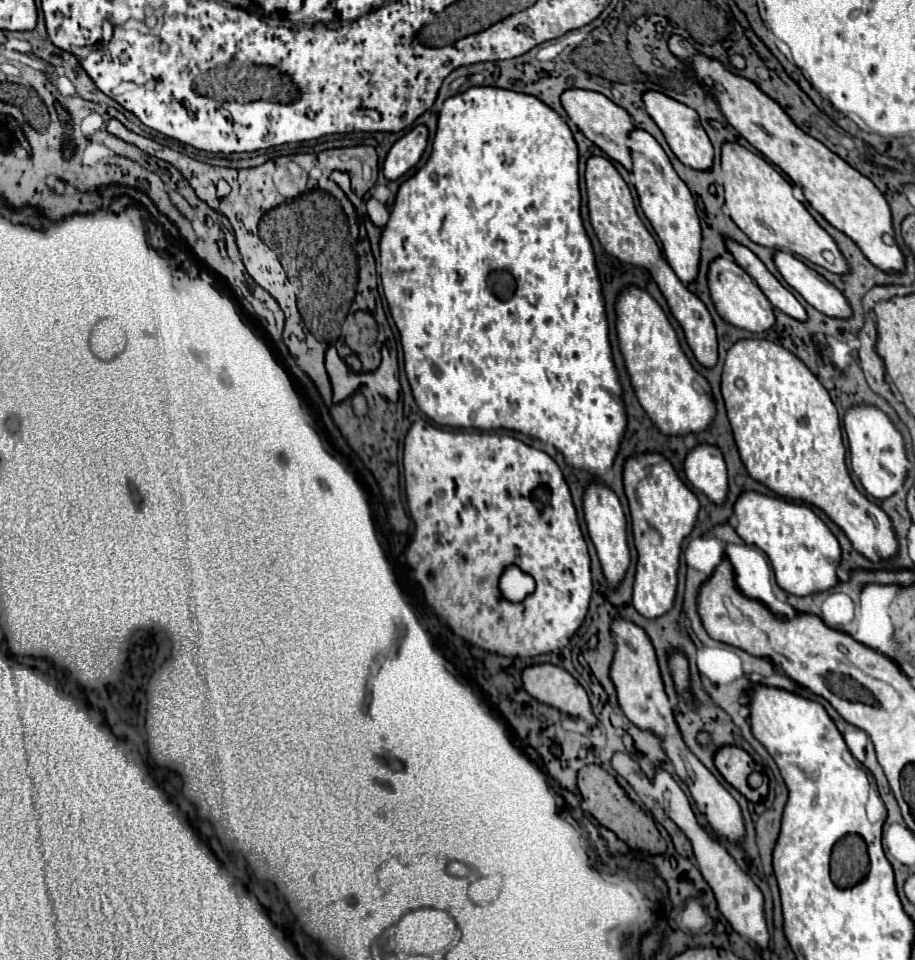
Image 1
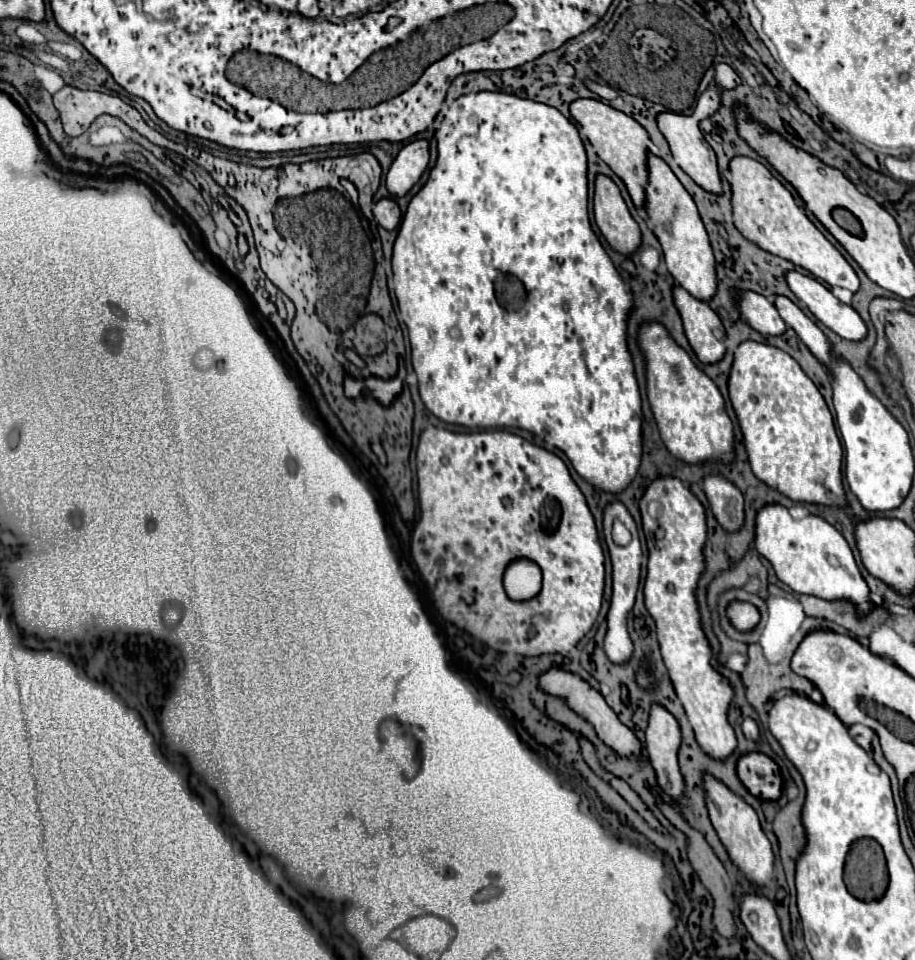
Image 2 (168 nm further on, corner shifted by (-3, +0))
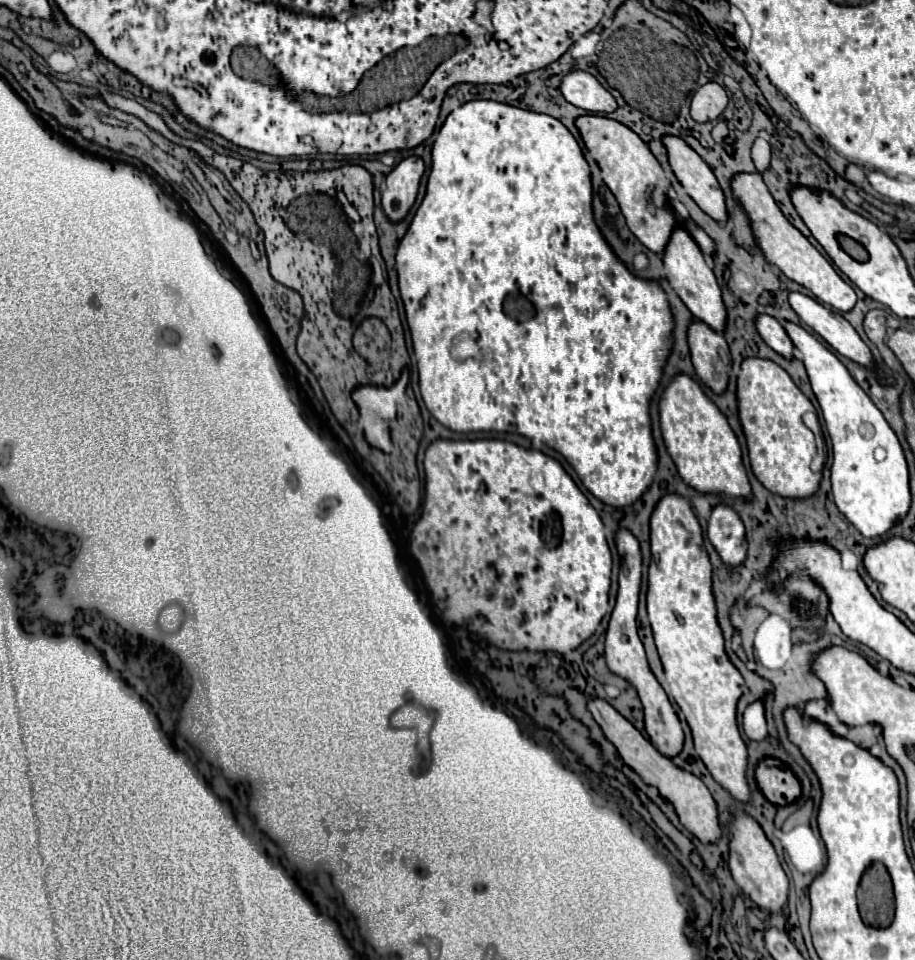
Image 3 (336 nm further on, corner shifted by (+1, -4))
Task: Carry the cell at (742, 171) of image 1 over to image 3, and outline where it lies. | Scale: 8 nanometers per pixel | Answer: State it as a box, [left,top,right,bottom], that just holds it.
[732,173,854,311]

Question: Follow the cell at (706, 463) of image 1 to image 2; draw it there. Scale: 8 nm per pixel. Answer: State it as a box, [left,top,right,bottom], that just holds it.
[704,475,744,531]

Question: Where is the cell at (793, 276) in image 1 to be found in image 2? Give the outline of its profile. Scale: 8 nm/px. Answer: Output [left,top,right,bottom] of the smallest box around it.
[786,271,866,341]

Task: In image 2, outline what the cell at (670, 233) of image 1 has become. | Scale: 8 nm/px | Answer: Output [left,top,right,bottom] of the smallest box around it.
[646,153,718,303]

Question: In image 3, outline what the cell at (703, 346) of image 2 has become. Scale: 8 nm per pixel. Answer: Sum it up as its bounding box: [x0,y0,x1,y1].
[688,319,730,393]

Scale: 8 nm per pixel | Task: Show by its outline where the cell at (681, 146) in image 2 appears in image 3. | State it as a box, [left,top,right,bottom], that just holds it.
[662,135,728,223]

